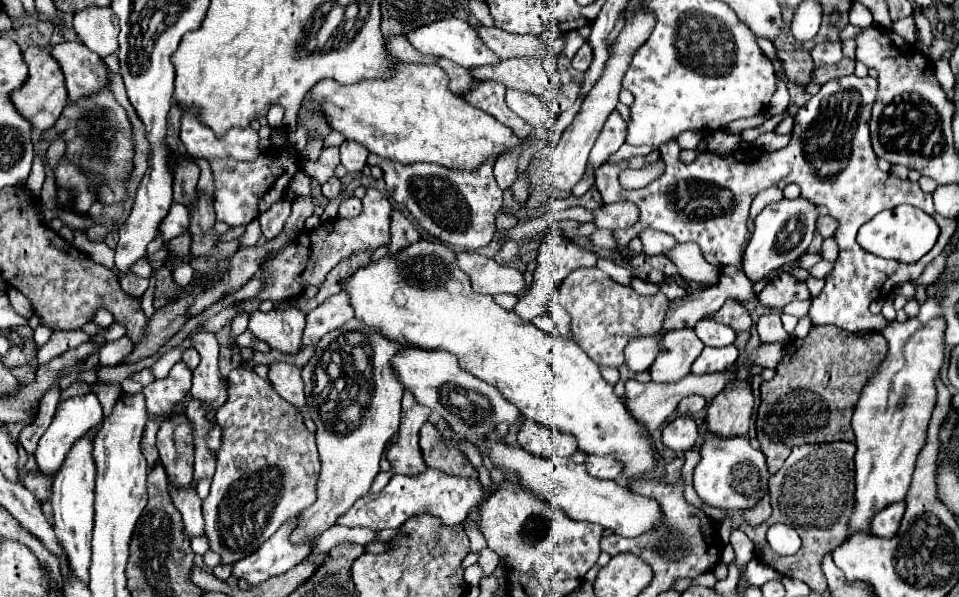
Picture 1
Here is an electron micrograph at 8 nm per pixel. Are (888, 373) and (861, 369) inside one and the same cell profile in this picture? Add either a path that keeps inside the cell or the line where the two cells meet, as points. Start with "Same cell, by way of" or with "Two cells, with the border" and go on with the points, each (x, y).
Two cells, with the border (850, 423), (864, 387), (869, 383), (872, 375), (878, 372), (880, 365), (888, 357), (888, 342), (882, 333)

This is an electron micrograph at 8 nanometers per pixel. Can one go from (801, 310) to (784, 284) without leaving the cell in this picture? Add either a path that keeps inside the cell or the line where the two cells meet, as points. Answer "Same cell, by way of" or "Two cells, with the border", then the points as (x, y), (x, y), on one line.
Two cells, with the border (781, 311), (787, 304), (790, 304), (791, 302), (803, 301), (812, 298)

